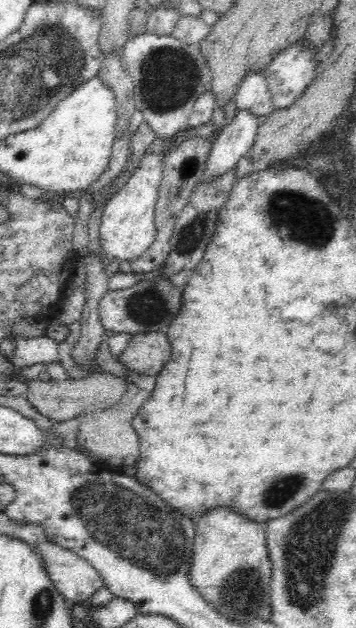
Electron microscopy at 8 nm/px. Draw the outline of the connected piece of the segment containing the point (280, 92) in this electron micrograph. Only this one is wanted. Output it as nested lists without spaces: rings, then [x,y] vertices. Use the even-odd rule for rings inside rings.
[[[299,40],[296,43],[290,44],[289,47],[284,48],[282,51],[277,52],[277,56],[263,70],[265,79],[267,79],[269,93],[271,93],[271,102],[275,109],[291,106],[307,90],[309,84],[315,78],[318,64],[318,61],[314,58],[316,49],[310,48],[306,41]]]

